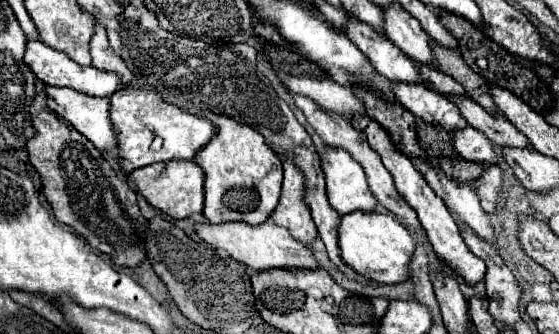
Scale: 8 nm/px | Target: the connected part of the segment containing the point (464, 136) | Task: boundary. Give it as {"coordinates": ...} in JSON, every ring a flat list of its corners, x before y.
{"coordinates":[[466,126,466,128,460,128,458,132,452,132,452,142,456,152,466,160,496,162,490,140,486,140,486,136,482,136,482,132,478,132,476,128]]}

